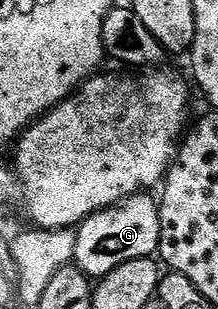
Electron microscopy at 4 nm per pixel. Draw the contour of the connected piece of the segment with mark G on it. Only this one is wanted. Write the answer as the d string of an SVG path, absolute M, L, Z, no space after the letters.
M142 191L109 209L93 213L76 226L73 261L91 279L106 277L131 259L153 257L161 247L161 211L156 200Z

